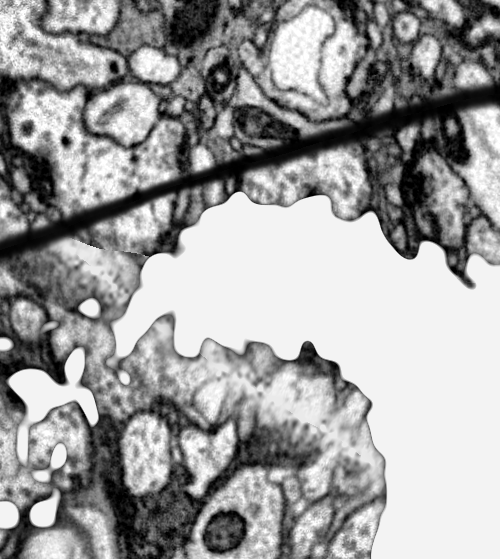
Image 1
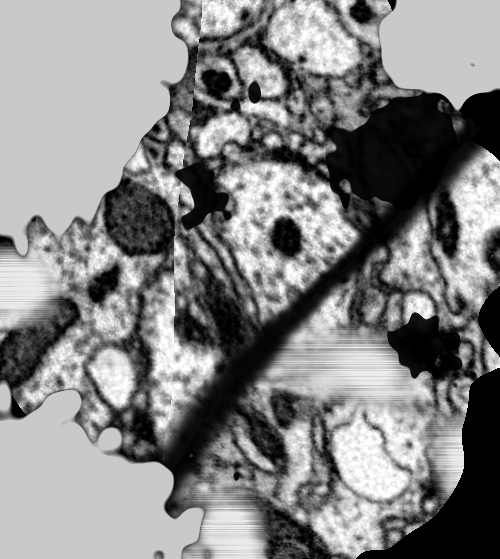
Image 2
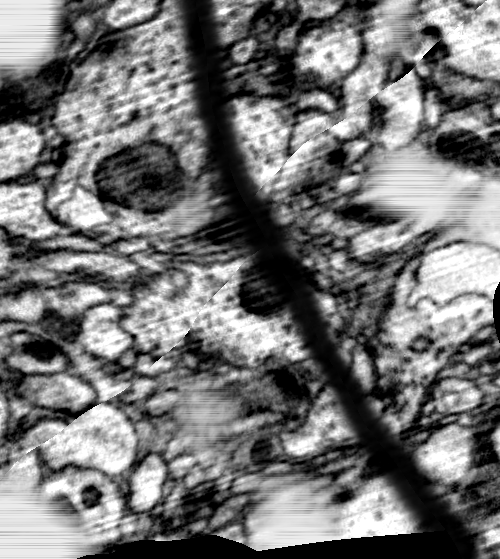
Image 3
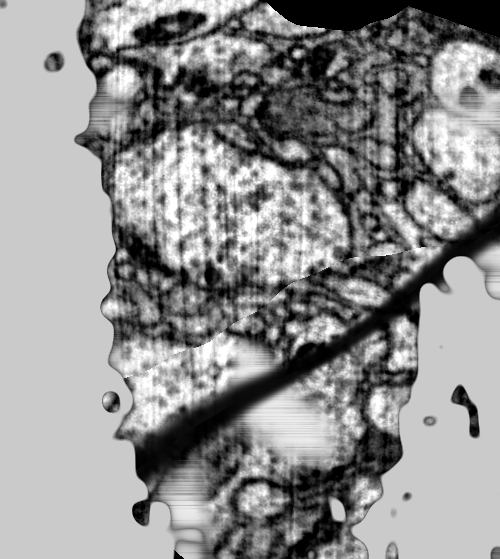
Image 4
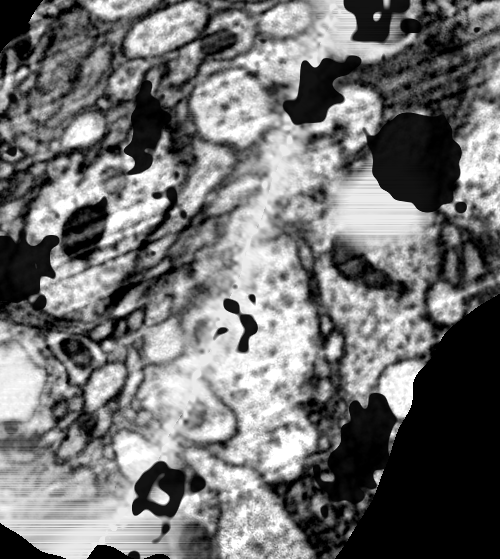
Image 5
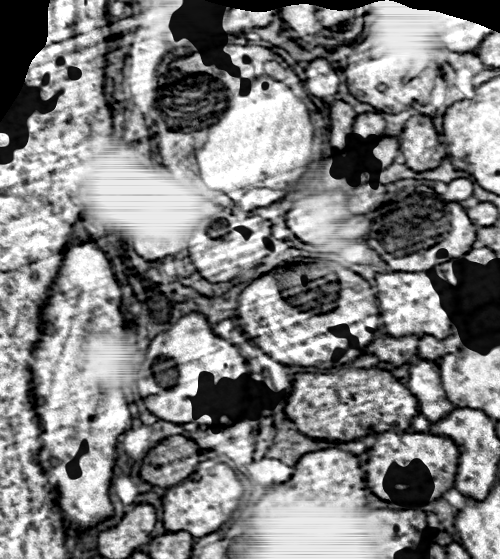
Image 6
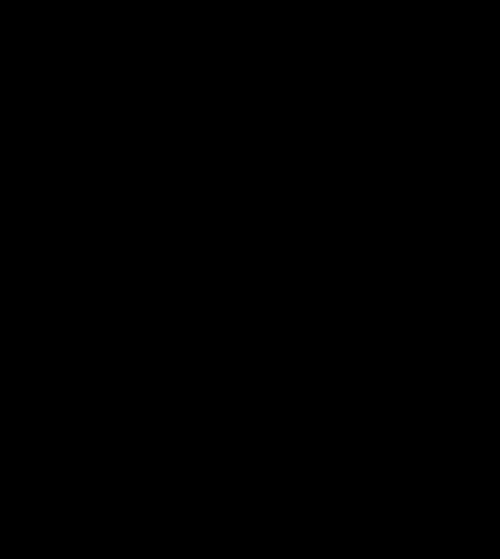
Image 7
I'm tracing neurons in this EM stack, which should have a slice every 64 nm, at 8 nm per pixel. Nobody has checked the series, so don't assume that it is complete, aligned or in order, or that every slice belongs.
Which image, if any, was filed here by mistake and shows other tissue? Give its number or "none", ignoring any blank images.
6

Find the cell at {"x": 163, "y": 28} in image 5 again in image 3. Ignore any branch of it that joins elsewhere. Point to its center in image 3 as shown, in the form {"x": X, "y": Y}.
{"x": 60, "y": 391}

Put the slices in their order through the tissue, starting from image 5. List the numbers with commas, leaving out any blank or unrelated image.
5, 1, 4, 2, 3

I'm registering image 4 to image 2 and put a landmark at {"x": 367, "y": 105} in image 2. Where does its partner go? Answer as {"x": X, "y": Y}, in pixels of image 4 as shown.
{"x": 386, "y": 117}

